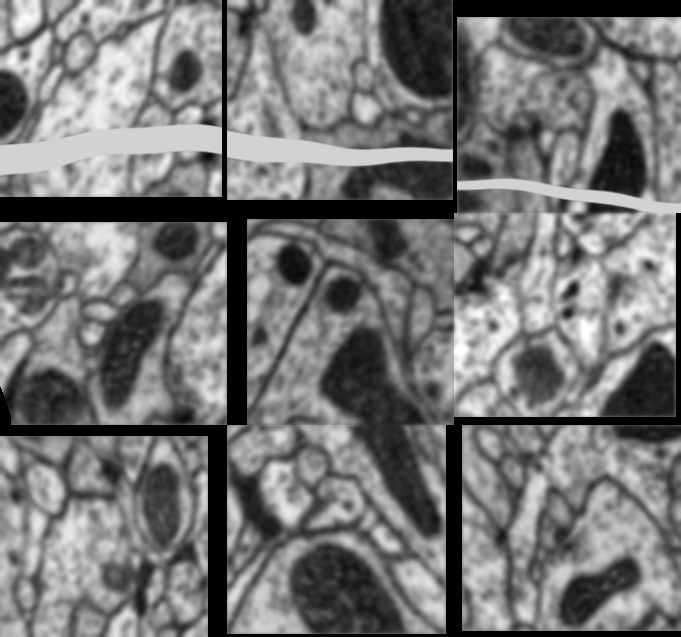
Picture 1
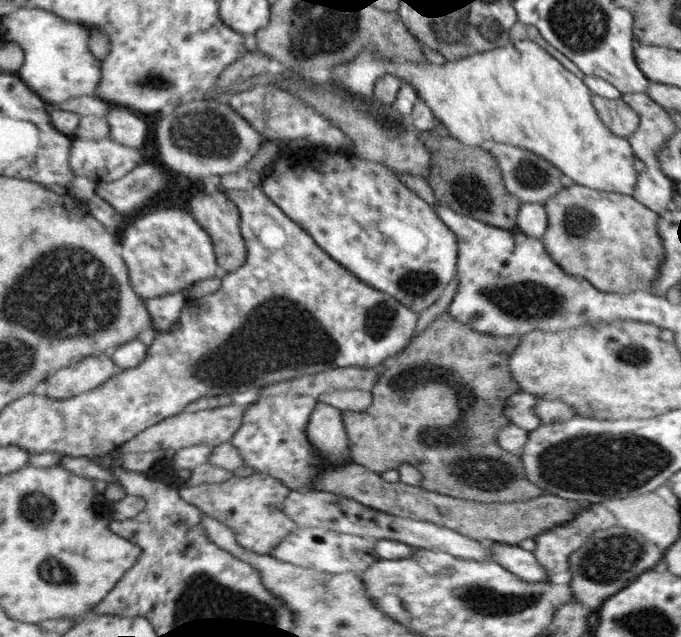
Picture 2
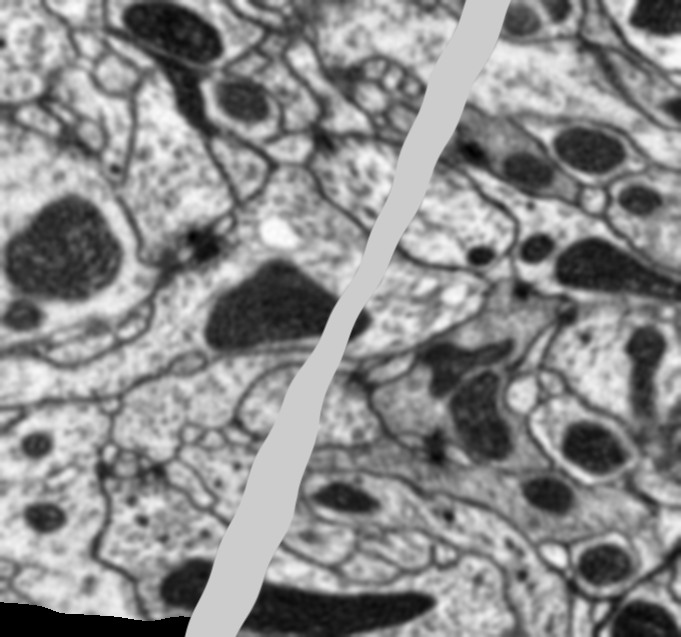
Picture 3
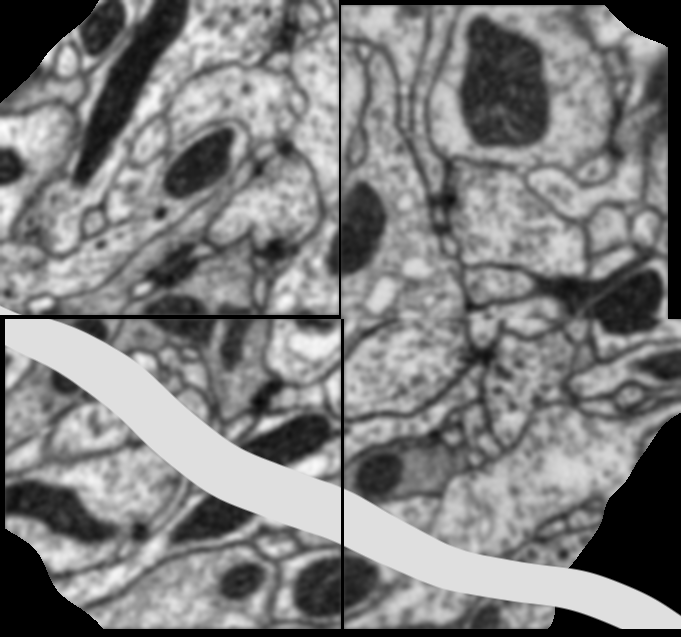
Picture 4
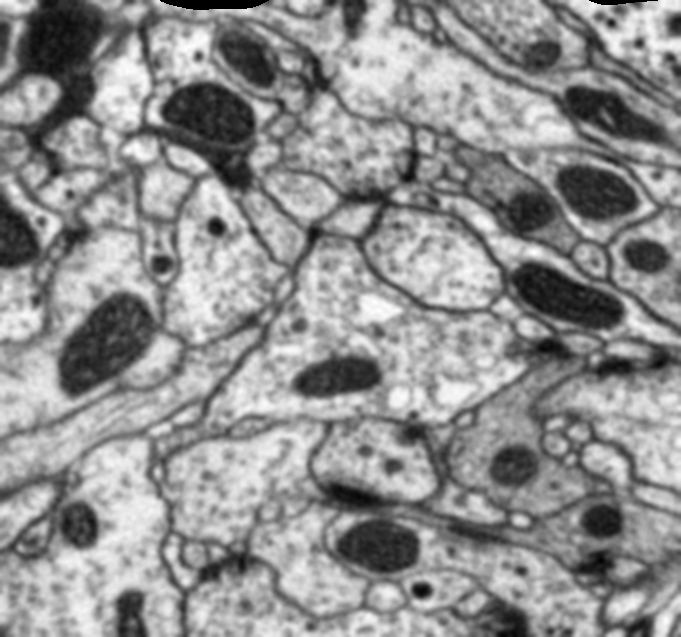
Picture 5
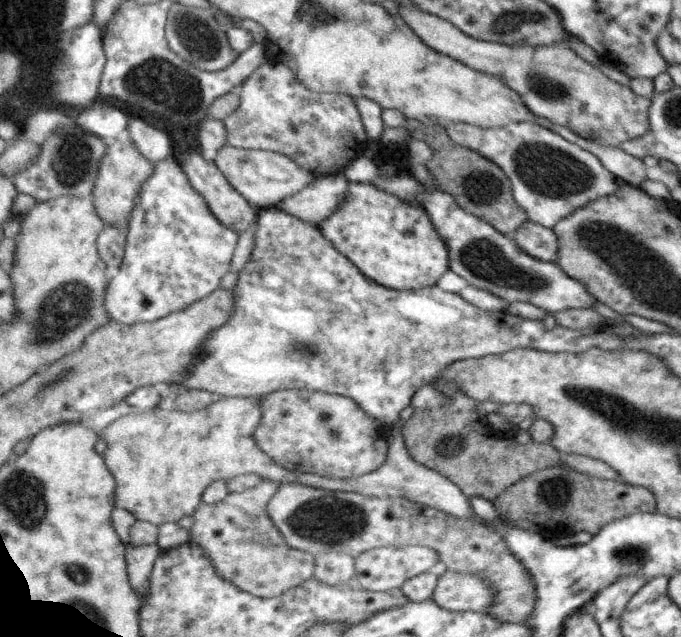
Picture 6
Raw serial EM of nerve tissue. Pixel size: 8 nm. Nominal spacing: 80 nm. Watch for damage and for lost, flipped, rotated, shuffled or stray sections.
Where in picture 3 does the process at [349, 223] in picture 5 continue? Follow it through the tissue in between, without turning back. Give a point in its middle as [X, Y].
[292, 149]

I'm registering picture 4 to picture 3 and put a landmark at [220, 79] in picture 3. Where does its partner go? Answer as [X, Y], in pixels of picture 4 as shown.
[570, 316]

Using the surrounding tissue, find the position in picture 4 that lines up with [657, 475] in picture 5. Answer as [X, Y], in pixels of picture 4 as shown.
[64, 451]

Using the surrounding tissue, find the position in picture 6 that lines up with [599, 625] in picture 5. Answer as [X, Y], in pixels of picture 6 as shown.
[545, 600]

